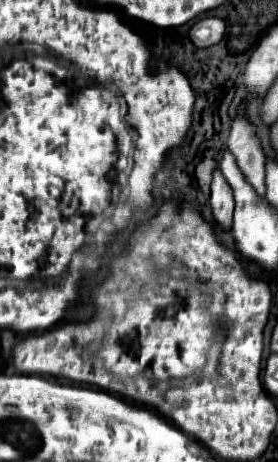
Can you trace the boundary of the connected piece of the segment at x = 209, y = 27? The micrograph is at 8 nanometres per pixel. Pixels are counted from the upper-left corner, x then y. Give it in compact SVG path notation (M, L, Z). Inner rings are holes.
M205 17L205 19L199 19L191 25L189 29L189 39L195 47L211 47L215 43L219 43L225 35L225 23L223 19L217 19L217 17Z

